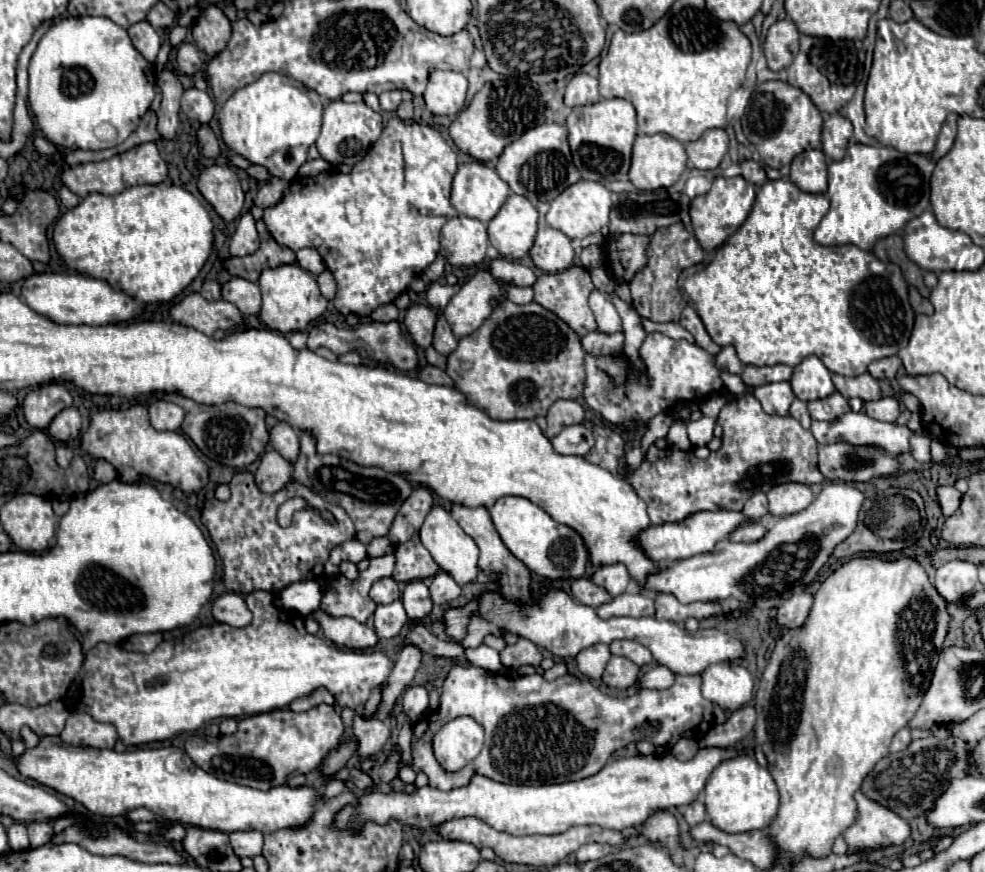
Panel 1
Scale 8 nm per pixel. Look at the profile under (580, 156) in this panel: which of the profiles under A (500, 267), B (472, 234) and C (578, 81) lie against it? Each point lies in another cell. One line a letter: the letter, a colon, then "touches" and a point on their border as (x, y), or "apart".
A: apart
B: apart
C: touches (586, 104)

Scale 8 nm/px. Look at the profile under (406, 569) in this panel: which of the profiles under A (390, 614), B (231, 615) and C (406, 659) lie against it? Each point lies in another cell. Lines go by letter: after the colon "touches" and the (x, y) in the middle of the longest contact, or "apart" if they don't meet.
A: apart
B: apart
C: apart

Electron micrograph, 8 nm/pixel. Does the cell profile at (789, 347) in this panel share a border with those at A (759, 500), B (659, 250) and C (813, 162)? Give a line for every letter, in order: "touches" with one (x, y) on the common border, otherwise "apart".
A: apart
B: touches (678, 278)
C: touches (802, 189)

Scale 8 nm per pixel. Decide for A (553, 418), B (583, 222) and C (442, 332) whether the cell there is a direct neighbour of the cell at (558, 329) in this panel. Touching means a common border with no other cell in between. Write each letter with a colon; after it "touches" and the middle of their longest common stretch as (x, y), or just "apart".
A: touches (559, 399)
B: apart
C: touches (453, 349)

